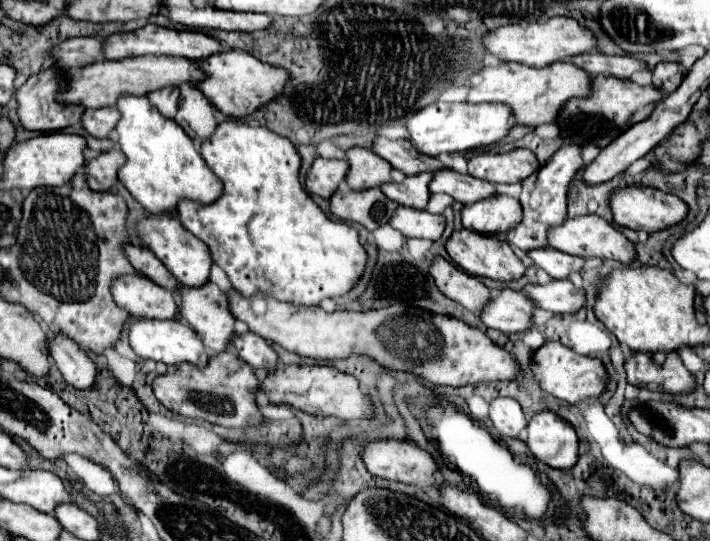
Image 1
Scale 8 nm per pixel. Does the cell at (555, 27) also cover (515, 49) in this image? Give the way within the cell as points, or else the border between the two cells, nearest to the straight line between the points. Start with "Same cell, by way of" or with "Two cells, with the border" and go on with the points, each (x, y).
Same cell, by way of (535, 42)

